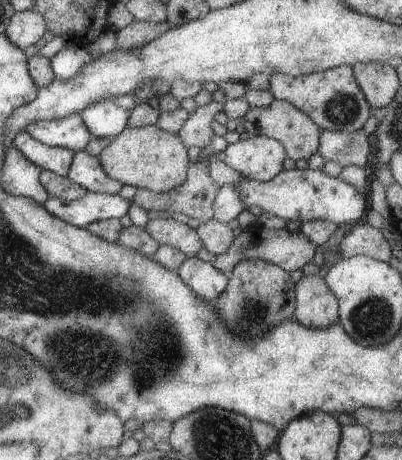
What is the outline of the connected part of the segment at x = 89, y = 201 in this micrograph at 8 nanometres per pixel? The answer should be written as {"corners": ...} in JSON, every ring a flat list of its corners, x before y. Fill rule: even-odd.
{"corners":[[88,191,82,198,73,201,60,201,48,197,43,202,44,208,55,217,75,227,85,227,102,219,119,219,127,213,131,201,118,193,93,193]]}

